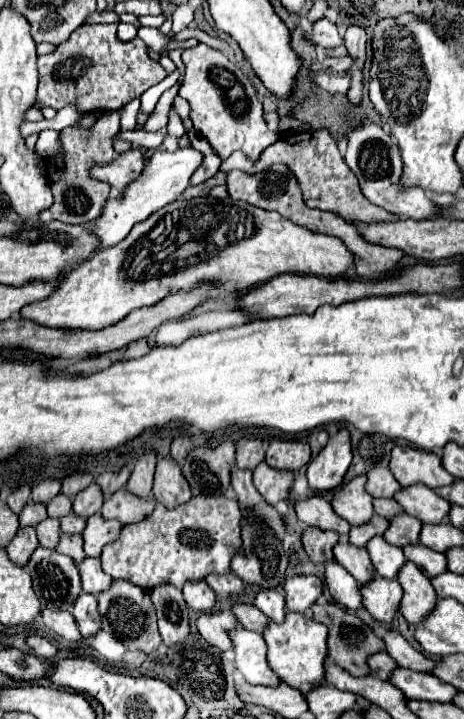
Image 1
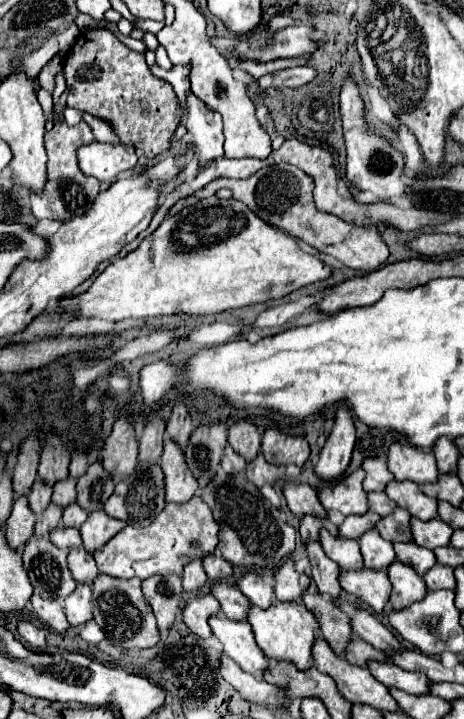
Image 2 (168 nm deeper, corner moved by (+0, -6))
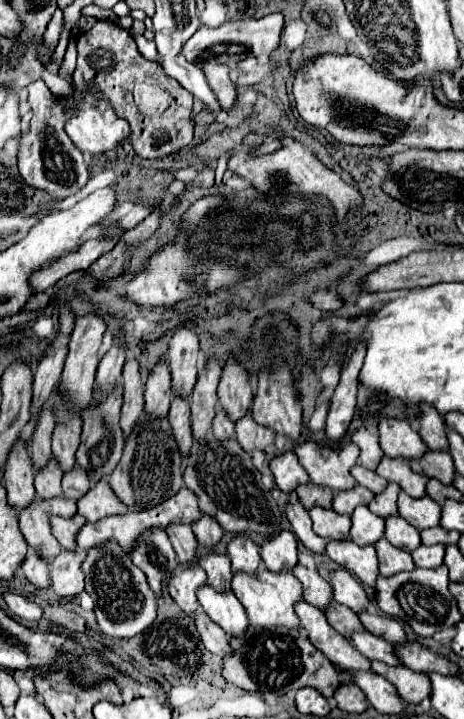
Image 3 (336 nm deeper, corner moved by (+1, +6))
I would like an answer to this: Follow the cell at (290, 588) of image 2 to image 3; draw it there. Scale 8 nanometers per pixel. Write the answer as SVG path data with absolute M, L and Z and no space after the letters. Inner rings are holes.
M281 530L271 540L265 540L261 544L261 558L263 564L273 572L279 572L283 568L293 570L297 564L297 538L293 532Z

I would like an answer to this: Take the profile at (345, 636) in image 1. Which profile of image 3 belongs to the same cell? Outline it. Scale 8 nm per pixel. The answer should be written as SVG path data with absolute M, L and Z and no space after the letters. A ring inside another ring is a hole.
M297 564L293 568L293 574L303 584L303 600L305 602L323 610L333 600L333 590L331 590L329 582L323 580L317 570L309 570L309 568Z

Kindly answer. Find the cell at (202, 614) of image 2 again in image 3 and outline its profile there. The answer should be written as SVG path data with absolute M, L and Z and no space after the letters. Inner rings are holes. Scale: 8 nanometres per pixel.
M199 564L187 566L185 570L181 570L179 574L175 574L169 582L167 582L167 590L171 594L171 598L183 608L183 612L193 614L199 608L197 602L197 590L205 584L207 576L203 572L203 568Z

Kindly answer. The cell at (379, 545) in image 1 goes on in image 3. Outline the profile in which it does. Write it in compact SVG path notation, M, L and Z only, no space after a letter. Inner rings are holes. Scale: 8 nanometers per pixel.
M359 506L351 514L349 538L355 544L359 546L375 544L379 538L383 538L383 530L385 530L385 520L381 516L375 516L367 506Z

